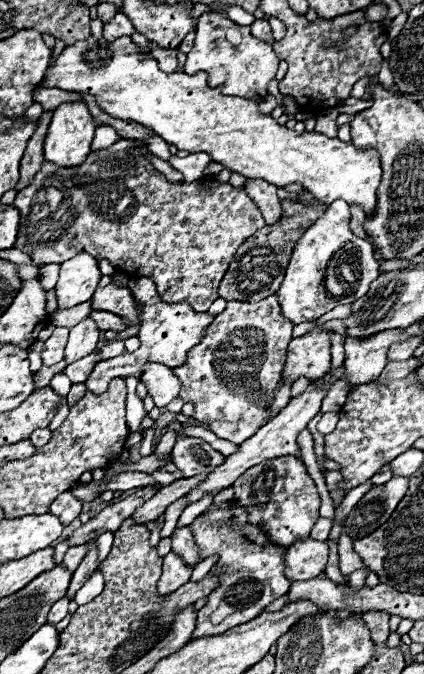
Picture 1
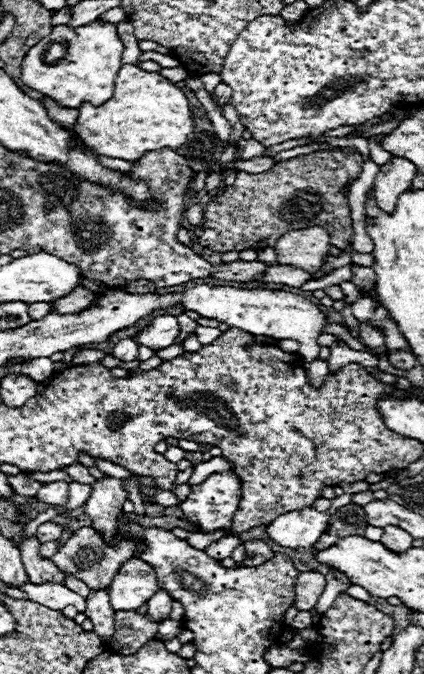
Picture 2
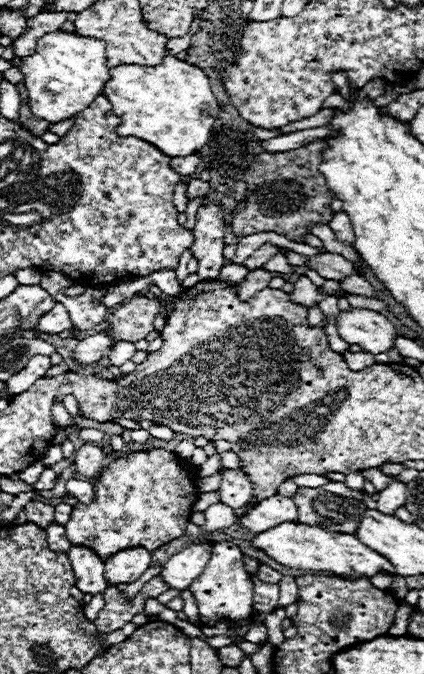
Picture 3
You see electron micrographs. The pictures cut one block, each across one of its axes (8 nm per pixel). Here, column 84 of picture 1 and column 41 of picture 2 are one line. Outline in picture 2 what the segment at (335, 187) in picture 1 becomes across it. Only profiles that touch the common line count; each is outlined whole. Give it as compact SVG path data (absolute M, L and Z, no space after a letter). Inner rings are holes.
M92 22L80 28L54 26L46 38L42 38L28 50L22 62L22 82L28 88L52 98L62 108L80 108L82 102L100 106L114 94L114 78L120 70L122 48L124 46L116 34L114 24ZM50 44L66 44L66 56L54 64L46 64L42 60L42 54L48 50Z

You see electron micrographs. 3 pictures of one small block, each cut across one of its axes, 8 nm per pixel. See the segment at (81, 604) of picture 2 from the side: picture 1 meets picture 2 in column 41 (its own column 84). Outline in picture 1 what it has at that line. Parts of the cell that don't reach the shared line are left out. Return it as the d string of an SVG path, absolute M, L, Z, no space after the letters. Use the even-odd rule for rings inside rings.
M96 570L96 572L88 578L88 582L76 592L74 600L76 600L78 604L86 604L86 602L90 602L92 598L96 598L96 596L102 592L102 586L104 586L104 578L102 578L100 570Z

